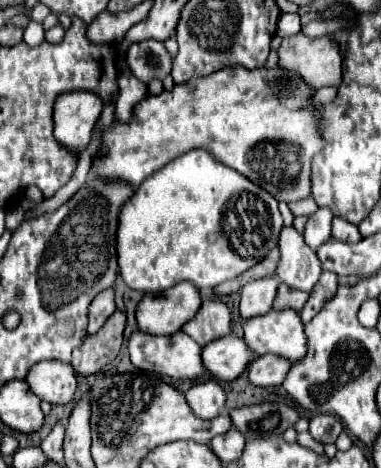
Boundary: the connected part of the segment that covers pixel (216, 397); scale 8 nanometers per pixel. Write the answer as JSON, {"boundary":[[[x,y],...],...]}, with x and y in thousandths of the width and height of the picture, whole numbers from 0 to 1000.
{"boundary":[[[549,812],[549,816],[533,816],[533,821],[501,825],[486,842],[486,855],[496,859],[501,880],[517,893],[554,897],[554,893],[575,889],[585,868],[591,868],[591,838],[570,816]]]}

